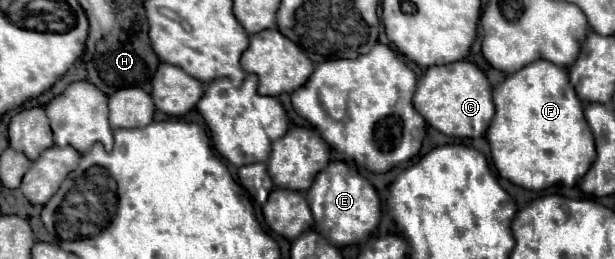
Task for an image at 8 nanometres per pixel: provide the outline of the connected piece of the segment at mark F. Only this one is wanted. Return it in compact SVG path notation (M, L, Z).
M546 60L524 66L522 70L506 76L506 80L494 88L494 106L496 114L486 132L486 138L492 150L492 162L502 178L516 186L540 192L554 184L574 186L580 176L584 176L588 164L592 164L592 156L596 156L596 150L592 144L592 132L582 114L582 102L578 100L568 80L566 68L548 64Z

